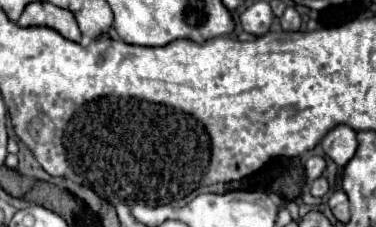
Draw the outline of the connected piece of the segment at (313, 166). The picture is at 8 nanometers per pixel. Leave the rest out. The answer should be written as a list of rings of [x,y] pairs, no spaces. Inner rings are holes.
[[[310,157],[310,159],[304,163],[304,169],[306,169],[306,181],[310,183],[310,181],[318,179],[318,177],[322,175],[324,167],[326,167],[326,161],[324,161],[322,157]]]

